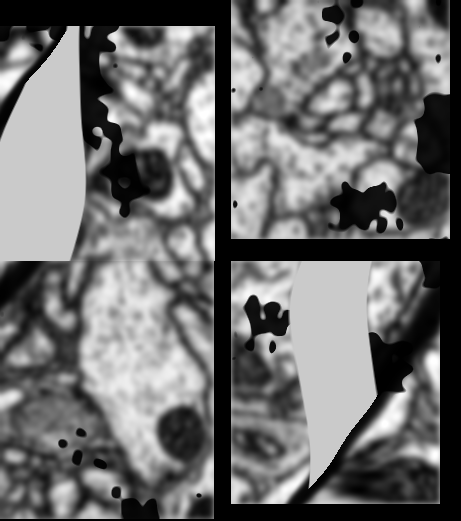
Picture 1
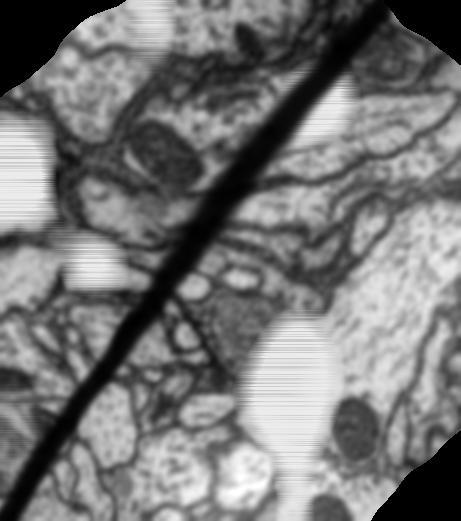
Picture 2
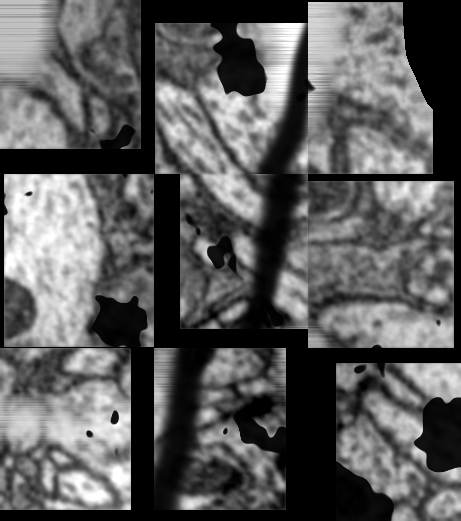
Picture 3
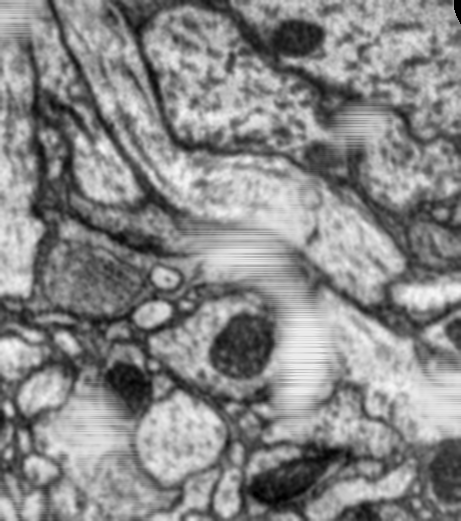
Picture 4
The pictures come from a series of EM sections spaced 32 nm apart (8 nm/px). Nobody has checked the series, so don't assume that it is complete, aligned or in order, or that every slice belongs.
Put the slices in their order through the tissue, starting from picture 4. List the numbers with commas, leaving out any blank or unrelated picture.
4, 2, 1, 3

